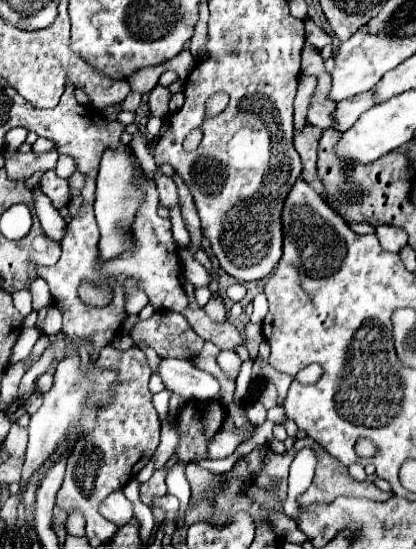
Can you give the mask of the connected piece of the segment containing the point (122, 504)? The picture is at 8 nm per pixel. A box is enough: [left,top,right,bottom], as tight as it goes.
[99,490,133,526]

